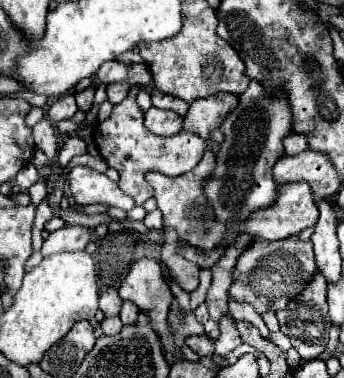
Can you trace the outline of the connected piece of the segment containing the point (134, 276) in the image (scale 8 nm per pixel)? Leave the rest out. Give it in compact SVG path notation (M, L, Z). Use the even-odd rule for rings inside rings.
M139 258L137 262L133 262L129 274L119 286L119 296L123 300L131 300L133 304L137 304L139 310L147 310L151 314L151 322L155 322L155 330L159 330L165 350L177 350L175 336L171 334L167 324L167 312L173 294L167 282L163 282L159 262L151 258Z

